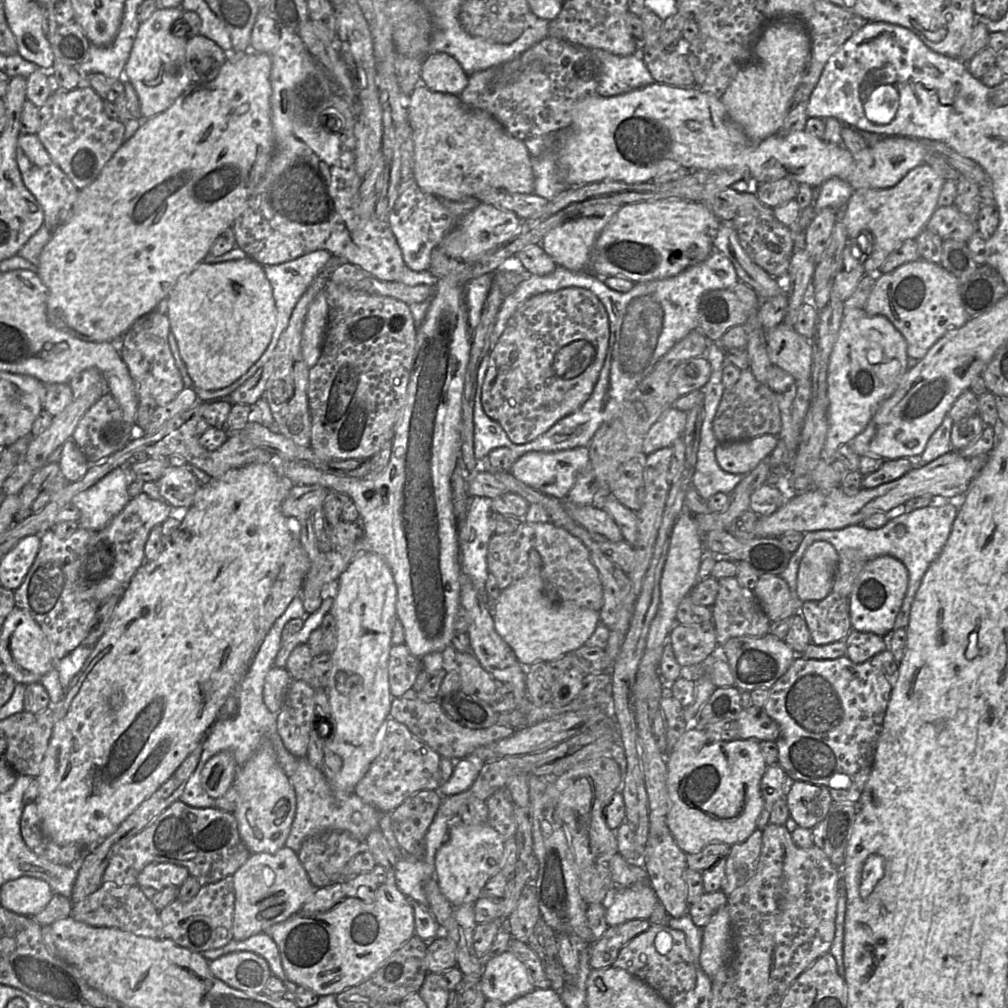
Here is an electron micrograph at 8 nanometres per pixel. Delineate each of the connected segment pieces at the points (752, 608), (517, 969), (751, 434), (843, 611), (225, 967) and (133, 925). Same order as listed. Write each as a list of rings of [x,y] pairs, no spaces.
[[[735,577],[717,580],[719,589],[711,611],[718,646],[722,647],[734,637],[763,637],[769,633],[771,621],[764,613],[753,591],[740,586]]]
[[[508,950],[483,966],[481,990],[486,999],[506,1005],[534,989],[525,965]]]
[[[750,369],[740,371],[738,381],[724,389],[714,417],[713,429],[719,443],[744,441],[766,434],[778,435],[781,431],[781,416],[777,393],[760,383]]]
[[[830,592],[819,601],[805,601],[798,612],[803,616],[811,643],[825,645],[845,640],[852,629],[849,598]]]
[[[248,951],[228,953],[208,962],[208,967],[214,977],[246,993],[262,993],[272,975],[267,961]]]
[[[102,883],[97,890],[73,905],[70,917],[89,926],[117,928],[136,936],[156,939],[161,938],[162,927],[158,912],[138,885],[117,886],[114,883]]]

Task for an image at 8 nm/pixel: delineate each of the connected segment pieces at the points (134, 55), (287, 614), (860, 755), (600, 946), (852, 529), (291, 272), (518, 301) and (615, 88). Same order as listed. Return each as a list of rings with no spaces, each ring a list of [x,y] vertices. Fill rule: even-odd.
[[[180,6],[174,8],[159,7],[139,25],[124,67],[124,75],[137,93],[142,121],[168,109],[192,83],[185,65],[188,39],[176,37],[171,32],[174,22],[180,19],[184,12]]]
[[[297,595],[288,605],[284,613],[274,622],[271,629],[265,636],[261,646],[254,655],[243,679],[236,689],[238,699],[238,713],[232,718],[217,719],[207,732],[202,741],[202,754],[199,763],[188,779],[183,793],[179,800],[196,808],[213,808],[216,806],[216,799],[211,798],[201,786],[201,772],[206,762],[221,751],[229,751],[233,754],[239,766],[244,765],[261,743],[268,739],[277,755],[277,760],[288,778],[290,779],[296,768],[293,755],[284,747],[280,736],[277,734],[276,716],[271,713],[263,701],[264,681],[269,670],[274,666],[275,658],[281,648],[282,630],[292,619],[301,619],[305,615],[303,601]]]
[[[885,649],[862,663],[854,663],[846,655],[836,659],[811,659],[805,658],[802,655],[796,657],[786,673],[769,689],[768,699],[764,705],[765,712],[780,728],[780,734],[775,741],[778,748],[777,764],[783,768],[786,775],[794,781],[805,781],[827,787],[834,802],[858,803],[871,772],[875,749],[882,729],[890,694],[894,686],[897,670],[898,662],[890,649]]]
[[[633,919],[619,925],[608,926],[602,937],[591,946],[590,967],[601,969],[612,966],[620,950],[650,925],[648,919]]]
[[[948,500],[940,505],[920,507],[892,517],[883,527],[878,529],[869,529],[861,524],[856,524],[837,530],[818,530],[803,533],[803,540],[797,550],[792,553],[786,569],[779,577],[784,579],[790,591],[795,593],[799,564],[806,549],[816,541],[827,541],[834,546],[838,553],[846,549],[854,549],[860,552],[867,561],[882,555],[890,555],[899,559],[903,562],[909,574],[905,595],[912,595],[912,598],[914,598],[927,569],[938,557],[950,535],[958,509],[959,505],[954,500]],[[900,524],[905,527],[906,532],[902,537],[897,537],[894,529]]]
[[[315,250],[287,262],[263,266],[265,275],[273,290],[273,297],[277,310],[277,323],[271,341],[262,356],[248,369],[244,375],[238,378],[231,385],[218,390],[203,390],[195,387],[194,390],[198,395],[199,401],[208,402],[220,398],[226,398],[252,375],[254,375],[265,363],[267,363],[267,361],[273,356],[281,334],[289,324],[289,320],[296,304],[311,285],[319,271],[329,262],[331,257],[332,254],[327,250]]]
[[[713,250],[709,257],[693,266],[688,267],[676,276],[662,280],[652,280],[647,282],[635,283],[633,288],[621,293],[610,289],[603,278],[598,277],[590,271],[571,271],[561,266],[556,266],[555,270],[545,276],[531,275],[523,280],[515,290],[507,295],[497,314],[494,328],[490,337],[490,350],[497,344],[499,338],[504,332],[509,319],[516,309],[531,297],[546,293],[555,292],[567,287],[585,288],[594,293],[604,305],[609,320],[609,343],[603,367],[600,371],[599,378],[589,399],[575,412],[565,416],[556,422],[547,432],[538,436],[536,439],[525,443],[513,443],[501,425],[492,420],[485,413],[481,403],[481,389],[489,366],[490,353],[487,354],[480,362],[476,376],[476,391],[474,398],[474,435],[473,447],[476,460],[482,464],[486,462],[488,454],[495,448],[509,448],[516,456],[531,452],[555,452],[568,450],[577,447],[588,446],[591,439],[601,425],[610,420],[621,408],[621,405],[638,384],[653,370],[656,363],[681,339],[687,336],[692,330],[699,329],[699,303],[703,294],[711,290],[727,289],[739,281],[735,267],[731,260],[721,252]]]
[[[591,49],[601,62],[597,94],[611,97],[654,82],[641,56],[618,56],[603,49]]]

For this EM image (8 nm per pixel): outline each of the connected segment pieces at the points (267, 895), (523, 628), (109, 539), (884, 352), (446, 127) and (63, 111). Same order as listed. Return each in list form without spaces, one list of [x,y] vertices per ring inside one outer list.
[[[285,846],[275,853],[252,853],[232,878],[235,893],[232,935],[236,941],[263,933],[268,927],[298,913],[316,889],[297,852]]]
[[[531,550],[525,575],[502,590],[493,605],[495,630],[525,667],[556,660],[580,648],[600,624],[599,611],[551,600],[545,593],[541,569],[539,552]]]
[[[144,492],[131,498],[123,510],[100,531],[94,532],[88,543],[88,556],[79,574],[81,598],[103,603],[117,591],[125,591],[138,569],[145,563],[145,544],[150,531],[171,515],[173,508],[164,500],[155,500]]]
[[[864,309],[843,314],[828,364],[828,430],[823,458],[835,460],[836,450],[865,430],[881,403],[897,390],[908,371],[907,363],[907,343],[885,316],[870,316]]]
[[[419,84],[408,98],[408,118],[414,143],[414,176],[420,189],[438,198],[459,201],[475,197],[487,188],[503,188],[513,193],[534,193],[531,156],[525,144],[510,135],[489,113],[464,106],[458,95],[435,92]]]
[[[87,84],[79,88],[52,92],[39,110],[40,127],[38,138],[49,153],[53,162],[69,177],[75,187],[80,191],[92,184],[100,175],[104,166],[113,157],[124,143],[125,125],[109,118],[103,106],[103,99]]]

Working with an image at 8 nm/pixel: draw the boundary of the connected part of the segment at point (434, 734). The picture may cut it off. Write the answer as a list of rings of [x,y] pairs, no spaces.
[[[415,696],[393,698],[390,718],[404,724],[416,738],[435,750],[441,758],[445,757],[454,760],[469,756],[479,747],[506,739],[516,731],[511,727],[501,726],[499,724],[485,729],[469,729],[453,721],[444,712],[438,699],[422,701]]]

